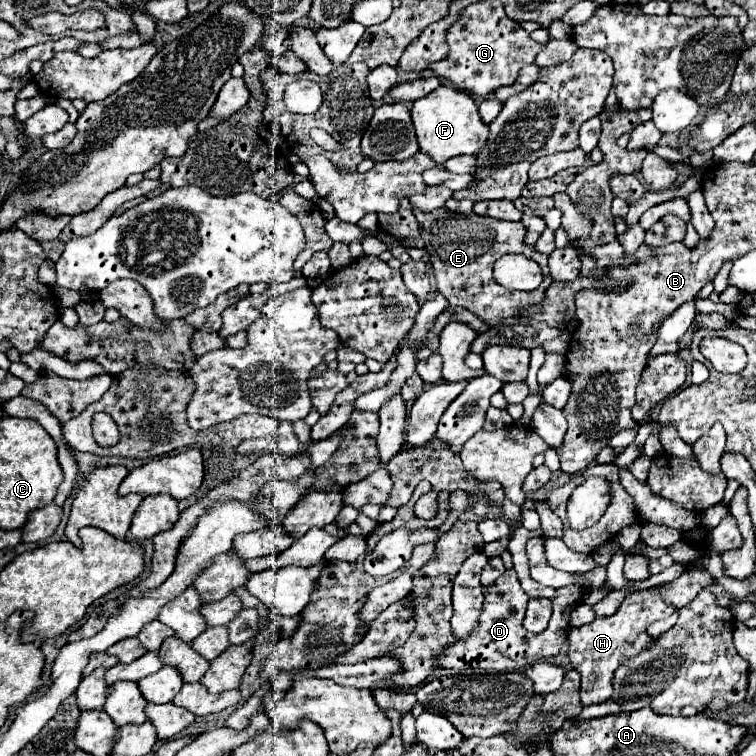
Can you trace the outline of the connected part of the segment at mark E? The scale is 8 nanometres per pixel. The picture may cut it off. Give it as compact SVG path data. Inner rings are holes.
M419 208L413 210L415 218L421 228L421 236L425 240L425 252L429 254L435 282L439 294L443 294L451 306L463 306L471 310L481 322L487 326L495 326L505 318L521 316L523 308L529 304L541 306L545 288L551 284L547 254L535 250L535 246L525 244L525 234L521 222L503 222L495 218L483 218L477 214L451 214L447 208L439 208L433 212L421 212ZM505 254L523 254L535 260L541 266L543 282L537 290L519 292L519 290L505 290L493 278L493 264Z

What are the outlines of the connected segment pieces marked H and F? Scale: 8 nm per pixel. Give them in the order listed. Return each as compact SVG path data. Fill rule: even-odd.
M631 592L625 596L621 608L617 614L609 618L593 620L585 626L569 630L569 660L571 666L581 674L581 706L589 704L601 704L611 698L613 694L613 675L615 670L627 662L631 656L641 654L645 648L649 648L655 640L647 634L647 626L651 622L663 620L671 616L675 608L659 598L659 594L651 592Z
M439 86L431 94L415 100L411 108L411 118L419 150L429 154L437 166L443 166L453 156L479 154L487 146L489 126L481 122L475 100L469 94L463 94L451 86Z

